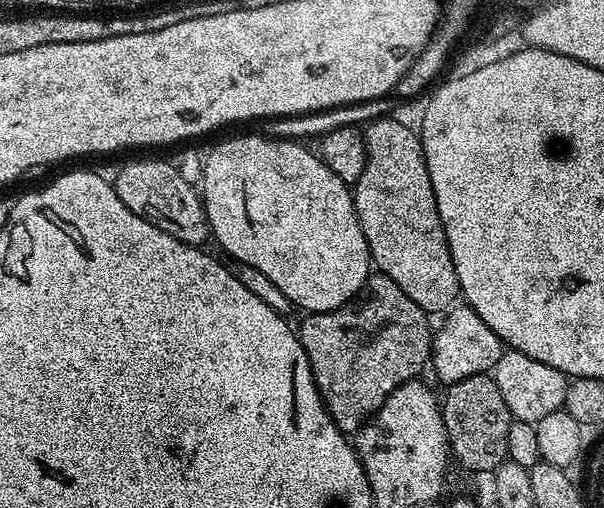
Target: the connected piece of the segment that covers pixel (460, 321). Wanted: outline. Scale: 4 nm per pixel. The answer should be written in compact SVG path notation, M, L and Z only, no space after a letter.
M456 305L446 312L443 324L438 324L437 330L434 332L431 340L431 362L430 366L435 367L435 375L443 382L443 385L450 385L457 381L465 381L465 377L473 377L474 375L486 375L494 372L497 361L502 357L505 344L499 340L499 335L490 327L488 320L484 316L479 315L471 307L466 305Z

